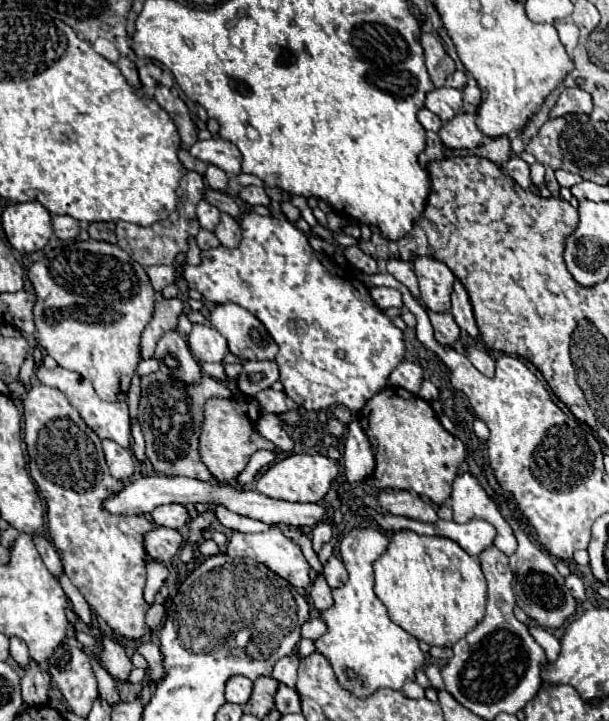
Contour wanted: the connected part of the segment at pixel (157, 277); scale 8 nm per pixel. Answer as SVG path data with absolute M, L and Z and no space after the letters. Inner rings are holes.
M180 253L177 255L173 265L153 265L153 267L147 267L147 275L153 283L153 289L155 291L161 291L165 285L171 285L173 279L175 279L175 269L186 258L186 253Z

